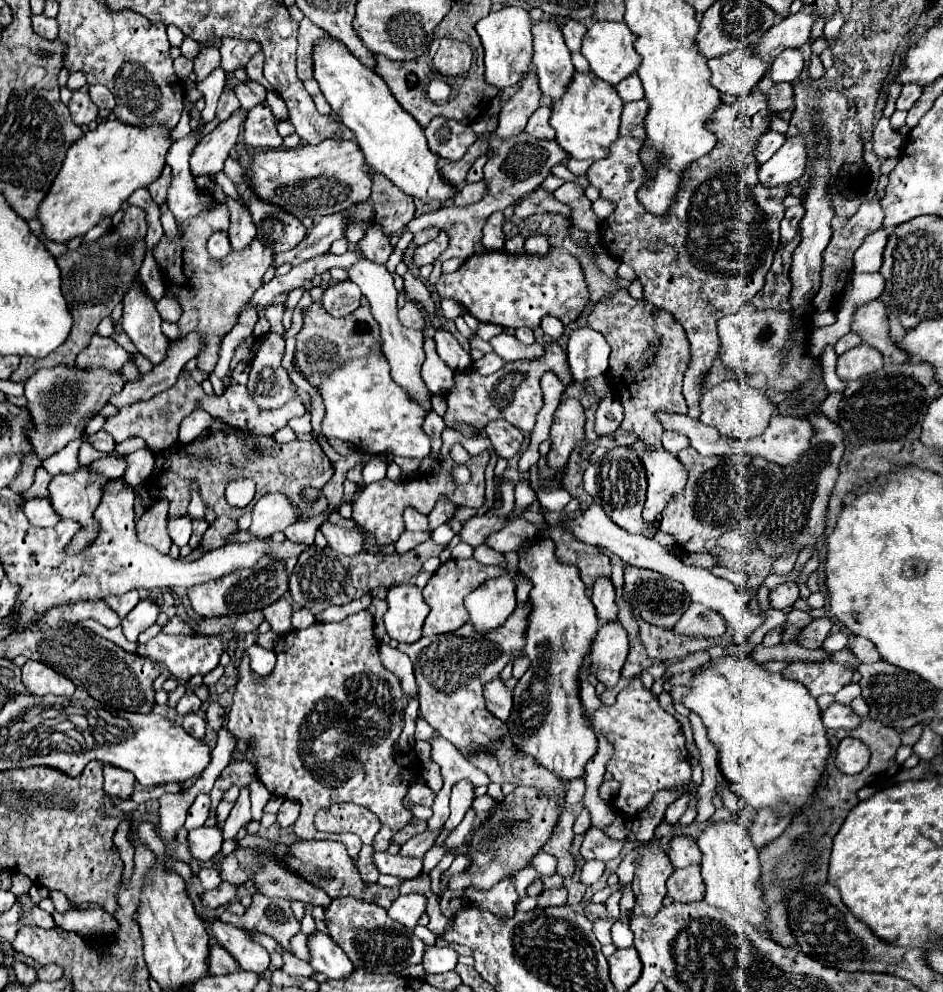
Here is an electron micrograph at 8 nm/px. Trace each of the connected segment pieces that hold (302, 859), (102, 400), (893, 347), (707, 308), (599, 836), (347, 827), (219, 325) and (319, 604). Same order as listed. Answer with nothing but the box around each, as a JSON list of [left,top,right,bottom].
[[278,841,400,909],[24,365,124,459],[852,299,910,365],[586,91,788,407],[582,827,625,861],[314,803,380,845],[152,203,274,375],[290,539,444,615]]

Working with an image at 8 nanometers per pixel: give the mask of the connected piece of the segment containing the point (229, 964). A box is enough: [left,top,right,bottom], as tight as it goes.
[208,943,240,975]

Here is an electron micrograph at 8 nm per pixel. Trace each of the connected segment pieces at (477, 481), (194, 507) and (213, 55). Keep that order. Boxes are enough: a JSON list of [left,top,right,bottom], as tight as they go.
[[352,451,490,547],[188,481,206,517],[194,47,220,81]]

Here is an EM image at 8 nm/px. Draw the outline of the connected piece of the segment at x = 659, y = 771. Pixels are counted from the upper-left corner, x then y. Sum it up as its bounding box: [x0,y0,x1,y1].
[590,679,692,815]

